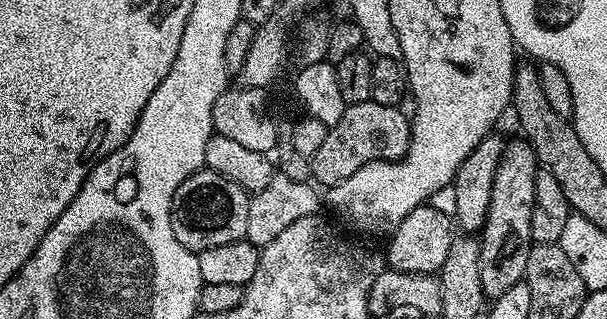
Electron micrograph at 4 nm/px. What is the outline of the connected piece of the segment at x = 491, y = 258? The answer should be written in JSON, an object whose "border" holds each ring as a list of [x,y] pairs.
{"border":[[[524,138],[506,141],[497,174],[493,178],[493,195],[489,197],[489,214],[485,218],[479,240],[481,286],[489,298],[505,294],[509,286],[526,277],[529,250],[532,246],[531,219],[535,209],[535,179],[540,164],[533,146]]]}

